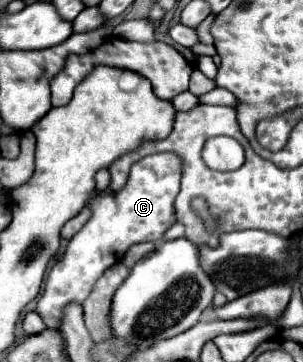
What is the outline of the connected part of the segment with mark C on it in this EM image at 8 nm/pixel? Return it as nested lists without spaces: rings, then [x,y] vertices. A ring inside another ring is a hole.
[[[155,153],[143,157],[141,161],[137,161],[129,173],[129,181],[123,187],[123,191],[119,193],[107,193],[107,195],[99,195],[95,193],[87,205],[91,205],[91,219],[85,223],[85,227],[69,241],[67,251],[63,255],[61,261],[57,261],[53,265],[53,269],[47,275],[47,283],[45,283],[45,293],[41,295],[39,303],[37,303],[37,313],[43,319],[43,323],[49,329],[61,329],[63,323],[63,309],[69,303],[83,303],[89,293],[93,291],[95,281],[115,263],[119,263],[123,259],[123,255],[127,253],[127,249],[135,243],[143,243],[143,241],[159,241],[163,237],[163,233],[175,223],[175,209],[173,209],[173,201],[180,191],[181,185],[181,157],[175,153]]]

